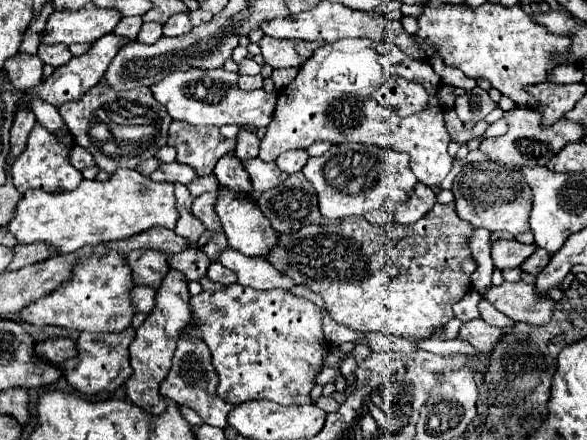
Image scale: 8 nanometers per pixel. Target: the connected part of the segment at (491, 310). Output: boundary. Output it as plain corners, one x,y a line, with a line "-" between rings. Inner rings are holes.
481,301
479,303
479,313
481,313
481,319
487,321
489,325
497,325
497,327
509,327
511,325
511,319
507,315
503,315
501,311
497,311
489,301

